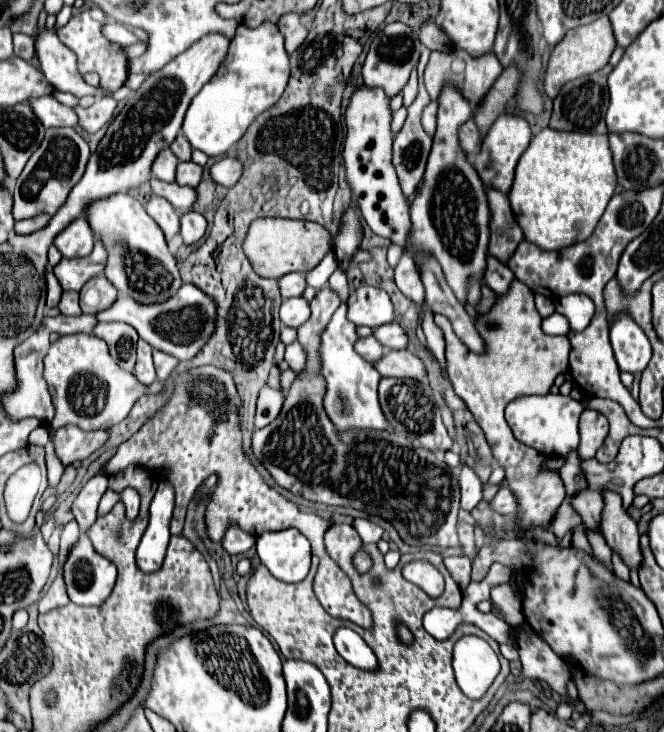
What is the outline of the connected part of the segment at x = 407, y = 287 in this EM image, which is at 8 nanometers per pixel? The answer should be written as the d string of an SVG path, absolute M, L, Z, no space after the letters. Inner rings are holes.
M401 256L399 264L395 266L395 282L397 282L397 288L407 298L411 298L417 306L423 304L425 288L421 284L421 276L419 276L417 266L415 266L413 260L405 260L405 256Z

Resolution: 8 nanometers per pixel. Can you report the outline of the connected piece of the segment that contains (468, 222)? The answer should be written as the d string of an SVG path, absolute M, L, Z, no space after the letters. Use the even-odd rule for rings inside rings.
M453 84L443 88L437 104L437 132L425 170L425 184L411 202L413 230L409 238L409 252L433 254L443 268L447 284L463 302L467 292L467 278L485 270L491 212L487 208L485 186L479 182L473 164L465 158L457 142L457 128L473 116L473 108Z

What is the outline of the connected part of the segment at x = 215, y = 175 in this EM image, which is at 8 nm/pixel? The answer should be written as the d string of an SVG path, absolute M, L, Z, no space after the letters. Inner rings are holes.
M223 158L223 160L215 162L211 166L211 170L209 170L211 178L215 180L215 184L227 186L227 188L231 188L239 180L241 172L243 172L243 168L241 168L239 160L235 160L235 158Z

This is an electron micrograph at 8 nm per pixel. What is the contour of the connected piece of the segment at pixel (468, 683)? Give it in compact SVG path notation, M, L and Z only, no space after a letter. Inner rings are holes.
M463 636L455 644L452 666L459 688L472 700L483 697L501 668L497 654L477 636Z

